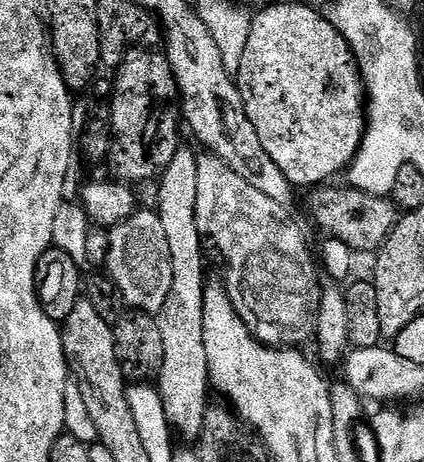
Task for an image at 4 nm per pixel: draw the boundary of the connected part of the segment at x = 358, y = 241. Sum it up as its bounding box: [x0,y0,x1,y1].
[307,187,397,254]

